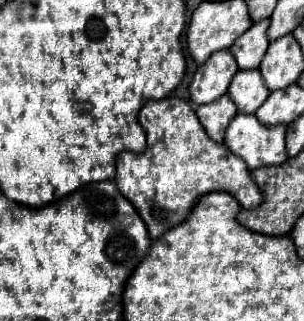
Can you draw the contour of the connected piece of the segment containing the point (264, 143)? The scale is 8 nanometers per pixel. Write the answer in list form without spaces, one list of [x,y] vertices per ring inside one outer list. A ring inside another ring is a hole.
[[[238,113],[226,129],[224,145],[254,171],[288,159],[284,135],[286,127],[264,127],[254,115]]]

